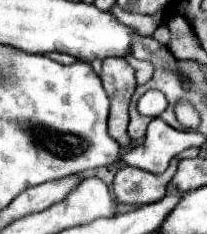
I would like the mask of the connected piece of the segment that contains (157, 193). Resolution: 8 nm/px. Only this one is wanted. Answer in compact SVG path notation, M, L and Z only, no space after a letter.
M172 159L164 173L152 175L150 171L126 165L114 177L114 195L120 203L126 205L156 203L166 195L166 185L176 173L176 167L178 167L178 159Z

